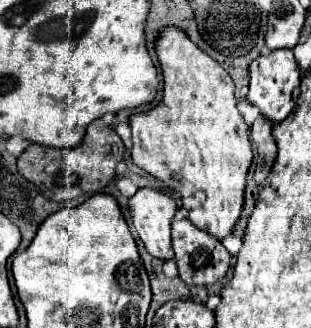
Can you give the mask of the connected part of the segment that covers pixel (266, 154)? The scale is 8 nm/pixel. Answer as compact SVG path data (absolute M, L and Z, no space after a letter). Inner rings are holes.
M261 116L251 126L251 138L257 146L257 160L255 160L257 184L261 184L267 178L267 174L275 162L275 156L277 156L277 144L275 144L275 138L271 134L271 128L273 128L273 124Z

